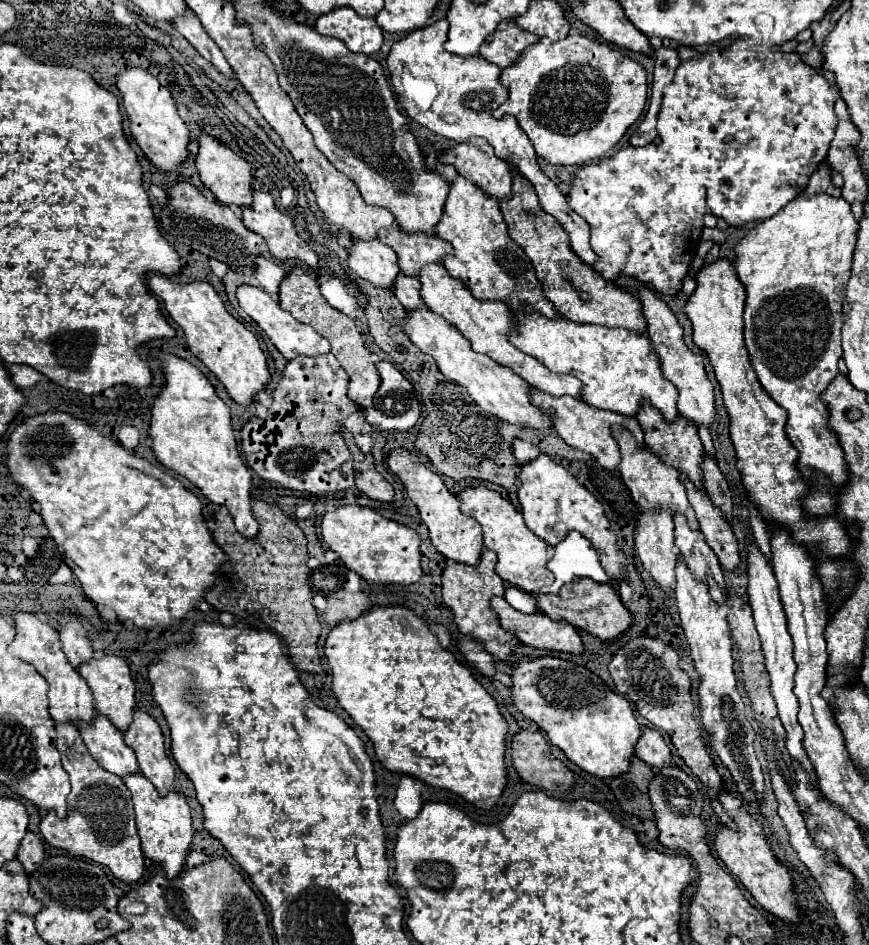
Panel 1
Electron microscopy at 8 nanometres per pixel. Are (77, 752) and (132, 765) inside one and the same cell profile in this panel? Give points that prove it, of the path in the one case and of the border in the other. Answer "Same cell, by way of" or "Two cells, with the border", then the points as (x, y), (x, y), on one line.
Two cells, with the border (75, 723), (84, 744), (88, 747), (94, 760), (104, 770), (123, 777)

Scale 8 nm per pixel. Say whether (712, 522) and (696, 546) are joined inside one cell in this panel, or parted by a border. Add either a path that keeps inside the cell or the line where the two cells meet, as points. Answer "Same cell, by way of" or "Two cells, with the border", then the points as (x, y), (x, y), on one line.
Two cells, with the border (700, 531), (702, 531), (702, 534), (704, 534), (708, 546), (712, 548), (714, 554), (716, 554), (716, 556), (718, 557), (720, 566), (723, 569)

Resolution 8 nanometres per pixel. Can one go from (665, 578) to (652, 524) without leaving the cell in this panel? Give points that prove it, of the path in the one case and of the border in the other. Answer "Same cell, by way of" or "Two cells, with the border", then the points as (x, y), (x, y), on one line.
Same cell, by way of (656, 557)

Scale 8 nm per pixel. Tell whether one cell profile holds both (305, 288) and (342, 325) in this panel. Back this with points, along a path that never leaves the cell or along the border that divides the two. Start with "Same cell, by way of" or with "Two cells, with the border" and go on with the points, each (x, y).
Same cell, by way of (315, 293), (340, 325)

